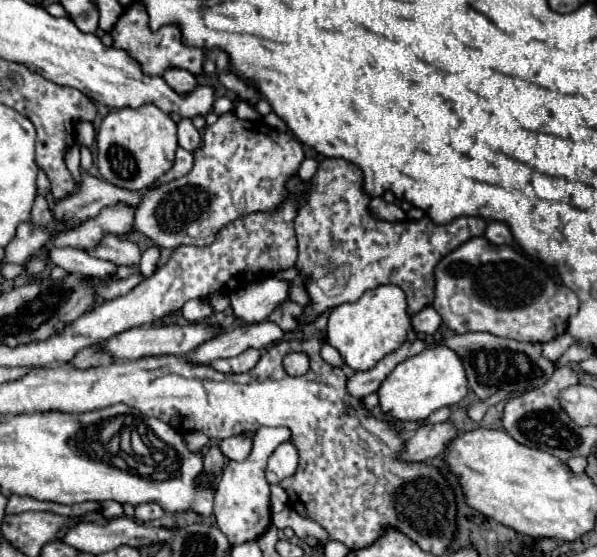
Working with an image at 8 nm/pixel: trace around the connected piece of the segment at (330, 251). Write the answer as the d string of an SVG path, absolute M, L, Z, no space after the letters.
M322 158L318 172L310 180L310 190L306 196L306 202L300 206L298 216L294 220L296 240L298 240L298 260L296 270L298 276L304 282L304 288L308 292L308 298L312 300L308 306L304 306L304 312L298 316L300 324L314 322L320 318L326 310L336 308L344 302L356 302L366 290L372 290L380 284L394 284L404 290L408 300L408 316L414 316L422 308L430 306L434 300L434 266L454 248L464 244L470 238L482 236L486 228L484 218L472 218L472 216L460 216L452 220L450 224L436 226L426 216L422 220L402 220L400 224L374 220L368 210L370 196L362 192L362 176L360 170L342 160L342 158Z

